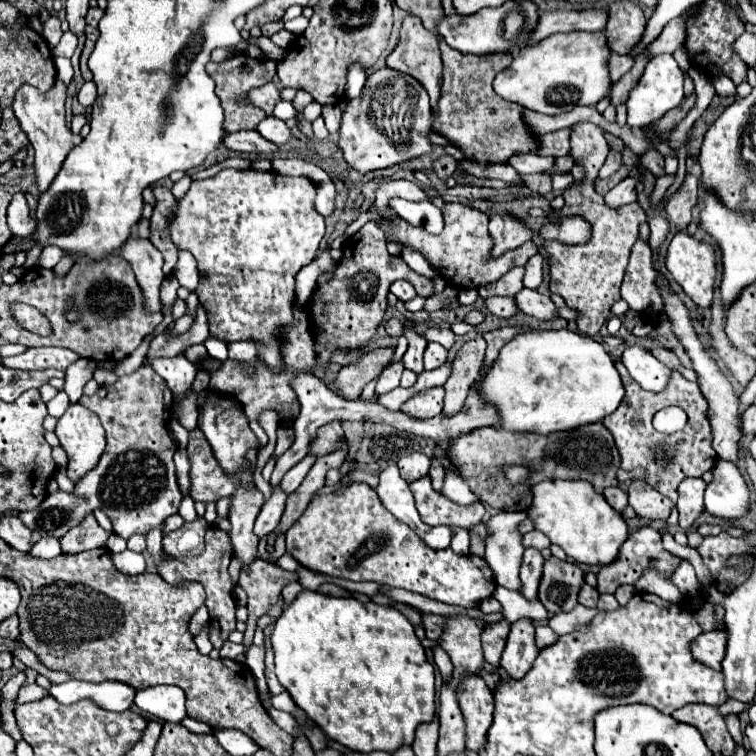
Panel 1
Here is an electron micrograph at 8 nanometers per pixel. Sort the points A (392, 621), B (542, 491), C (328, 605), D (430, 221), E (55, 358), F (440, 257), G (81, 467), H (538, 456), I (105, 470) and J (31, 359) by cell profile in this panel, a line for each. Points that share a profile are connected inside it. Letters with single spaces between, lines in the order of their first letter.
A C
B
D
E J
F
G
H
I

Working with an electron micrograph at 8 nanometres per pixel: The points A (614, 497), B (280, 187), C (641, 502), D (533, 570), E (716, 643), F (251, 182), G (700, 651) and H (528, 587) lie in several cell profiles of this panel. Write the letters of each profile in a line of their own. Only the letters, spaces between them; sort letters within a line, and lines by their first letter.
A
B F
C
D H
E G

